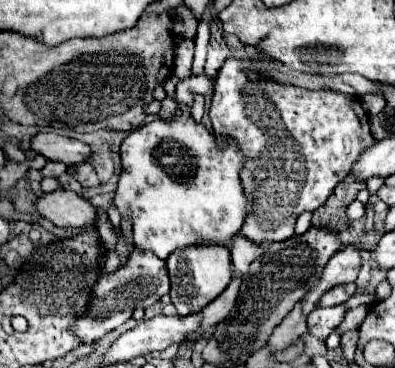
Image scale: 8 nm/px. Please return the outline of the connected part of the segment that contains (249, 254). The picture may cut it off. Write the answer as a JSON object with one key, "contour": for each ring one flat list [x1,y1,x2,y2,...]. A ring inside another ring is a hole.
{"contour":[[235,236,235,238,233,238,233,244,231,244,231,258,233,258,235,272,237,272,237,274,247,274,249,264,251,264,259,254,263,254,263,248,265,248,265,246,253,244,253,242,249,242,247,238,243,238,243,236]]}

